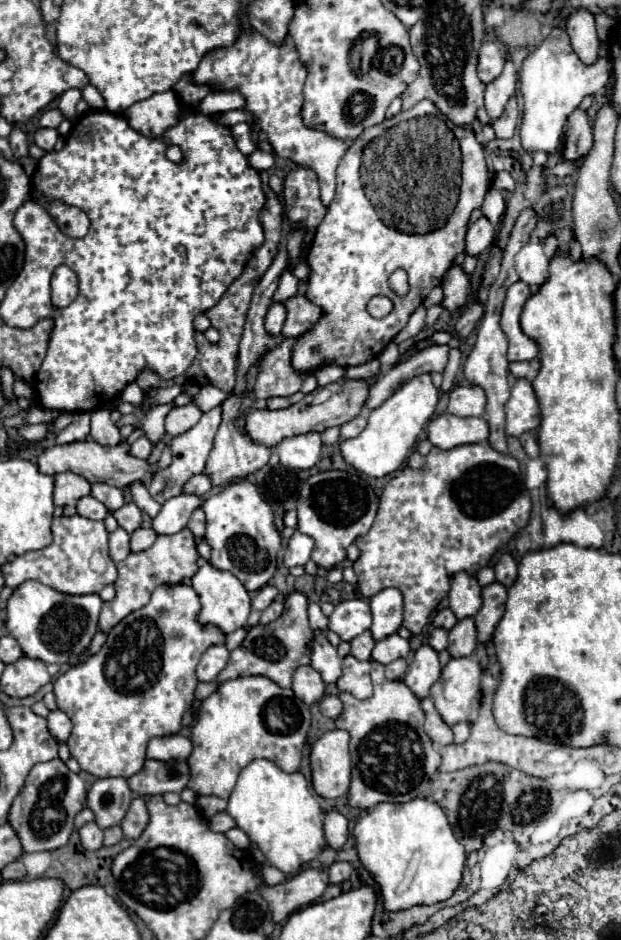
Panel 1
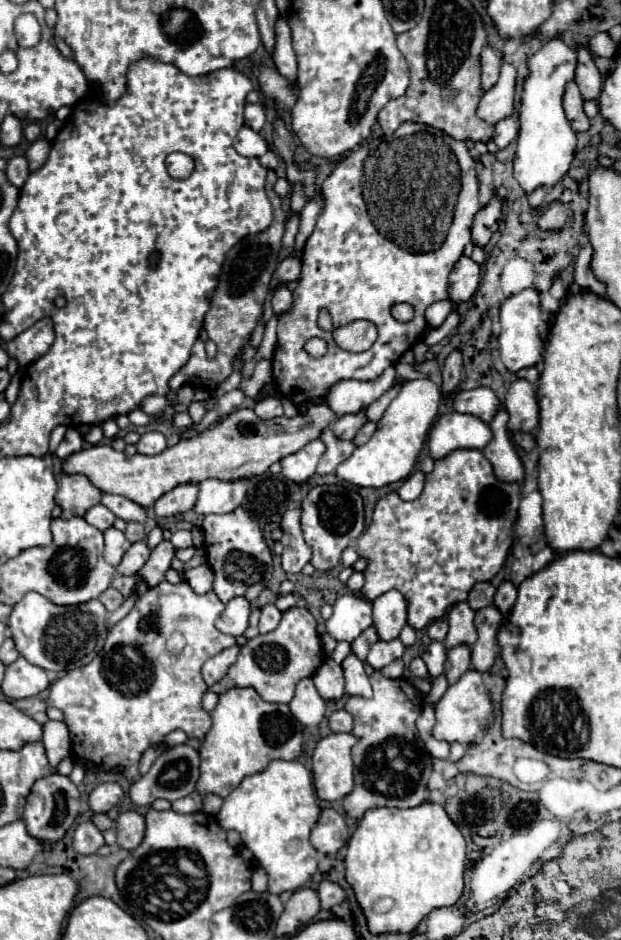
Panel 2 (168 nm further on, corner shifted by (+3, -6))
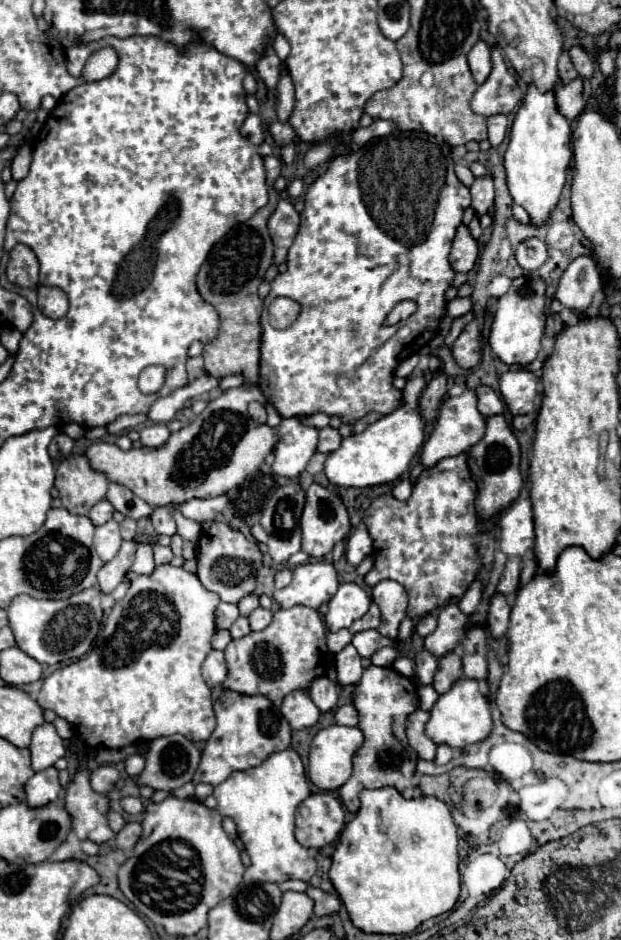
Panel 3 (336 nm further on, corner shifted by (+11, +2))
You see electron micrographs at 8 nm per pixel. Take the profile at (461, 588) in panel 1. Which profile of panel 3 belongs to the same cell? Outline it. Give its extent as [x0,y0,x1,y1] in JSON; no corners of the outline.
[424,604,468,658]

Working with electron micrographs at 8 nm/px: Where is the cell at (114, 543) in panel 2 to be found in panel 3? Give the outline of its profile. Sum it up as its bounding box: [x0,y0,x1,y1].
[94,520,122,562]

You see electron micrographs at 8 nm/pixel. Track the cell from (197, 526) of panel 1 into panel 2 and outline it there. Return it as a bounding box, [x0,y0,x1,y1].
[170,530,192,548]

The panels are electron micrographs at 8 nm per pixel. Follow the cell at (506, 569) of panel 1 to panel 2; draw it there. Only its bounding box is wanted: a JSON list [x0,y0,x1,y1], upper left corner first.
[494,580,518,616]

